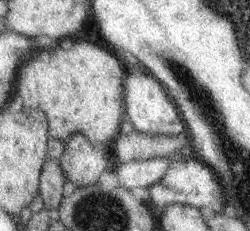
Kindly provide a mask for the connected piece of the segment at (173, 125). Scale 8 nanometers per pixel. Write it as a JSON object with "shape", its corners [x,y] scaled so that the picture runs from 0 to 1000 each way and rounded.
{"shape":[[[596,316],[516,320],[496,346],[500,515],[524,524],[540,563],[608,584],[708,589],[748,576],[744,537],[720,476],[680,424],[668,381],[652,377]]]}

